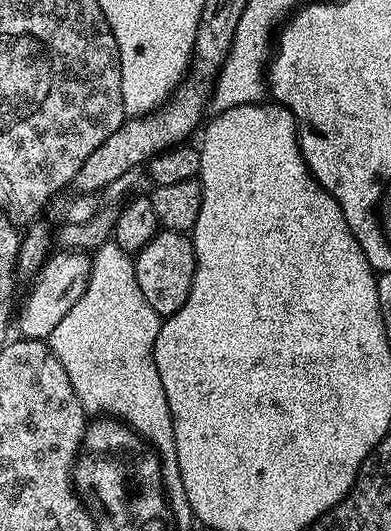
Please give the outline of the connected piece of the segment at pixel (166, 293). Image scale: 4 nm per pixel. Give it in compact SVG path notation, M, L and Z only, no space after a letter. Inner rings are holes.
M161 229L135 254L133 263L135 279L139 279L139 291L147 298L147 303L155 307L161 318L175 315L187 303L187 295L191 295L191 283L195 279L195 247L189 233L176 233L170 229Z

